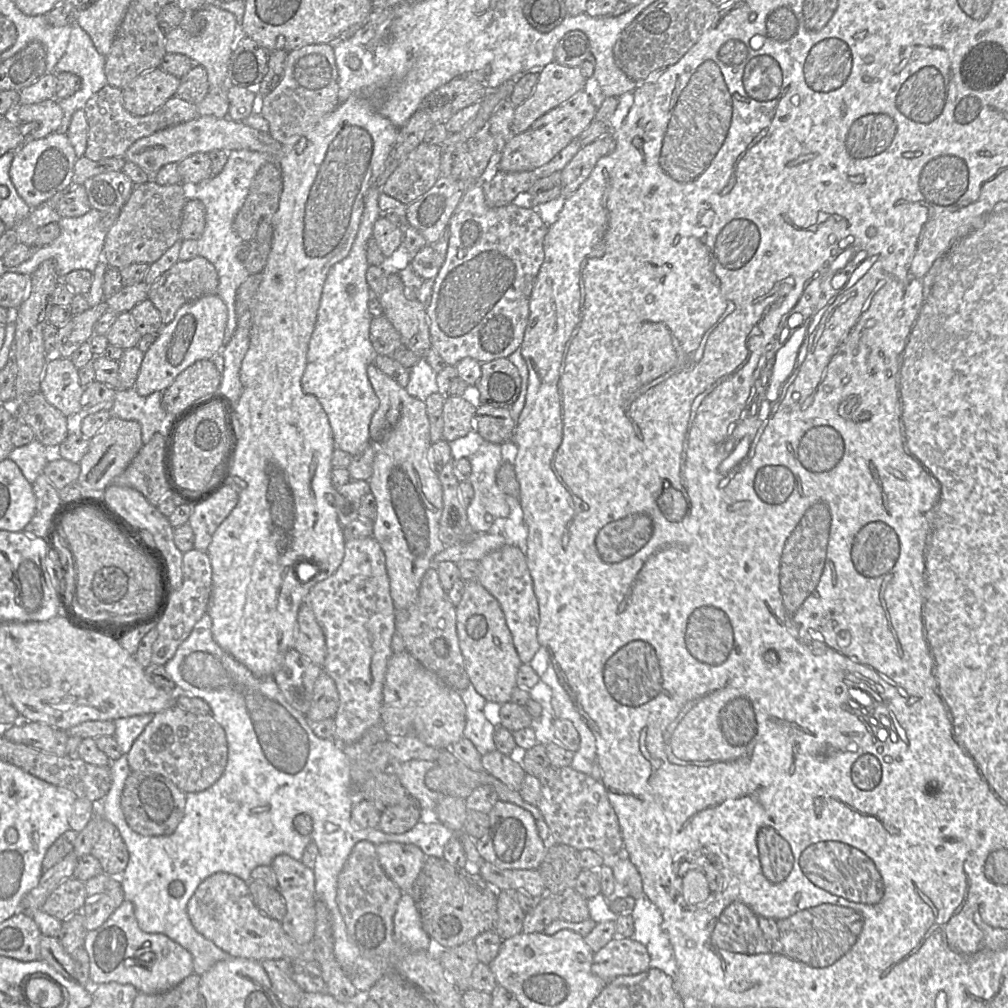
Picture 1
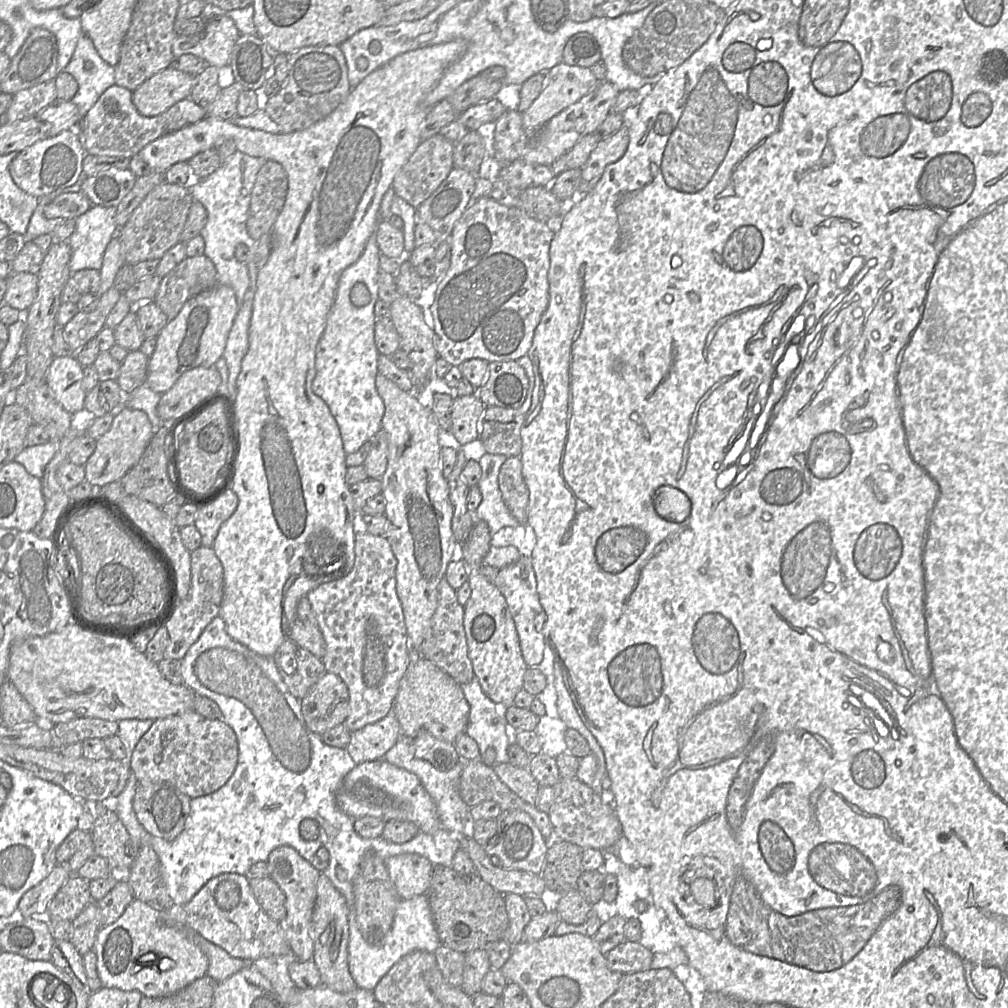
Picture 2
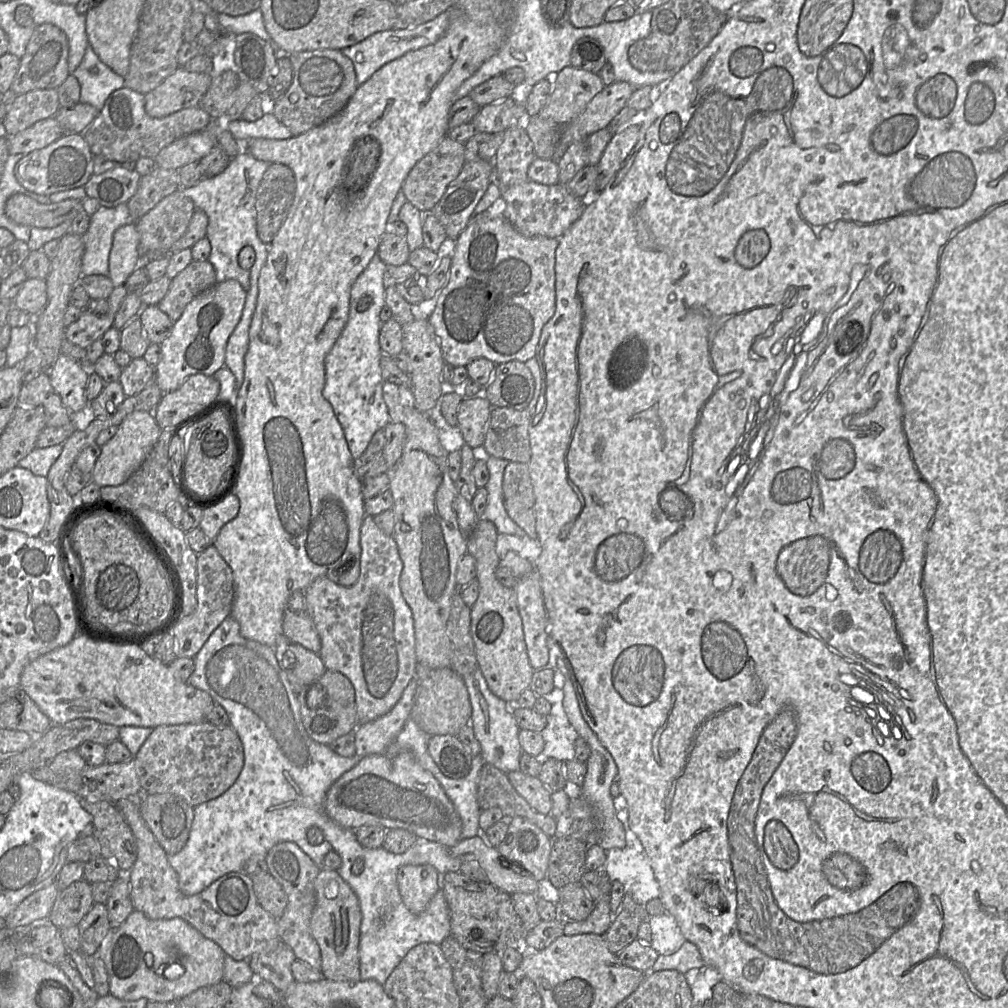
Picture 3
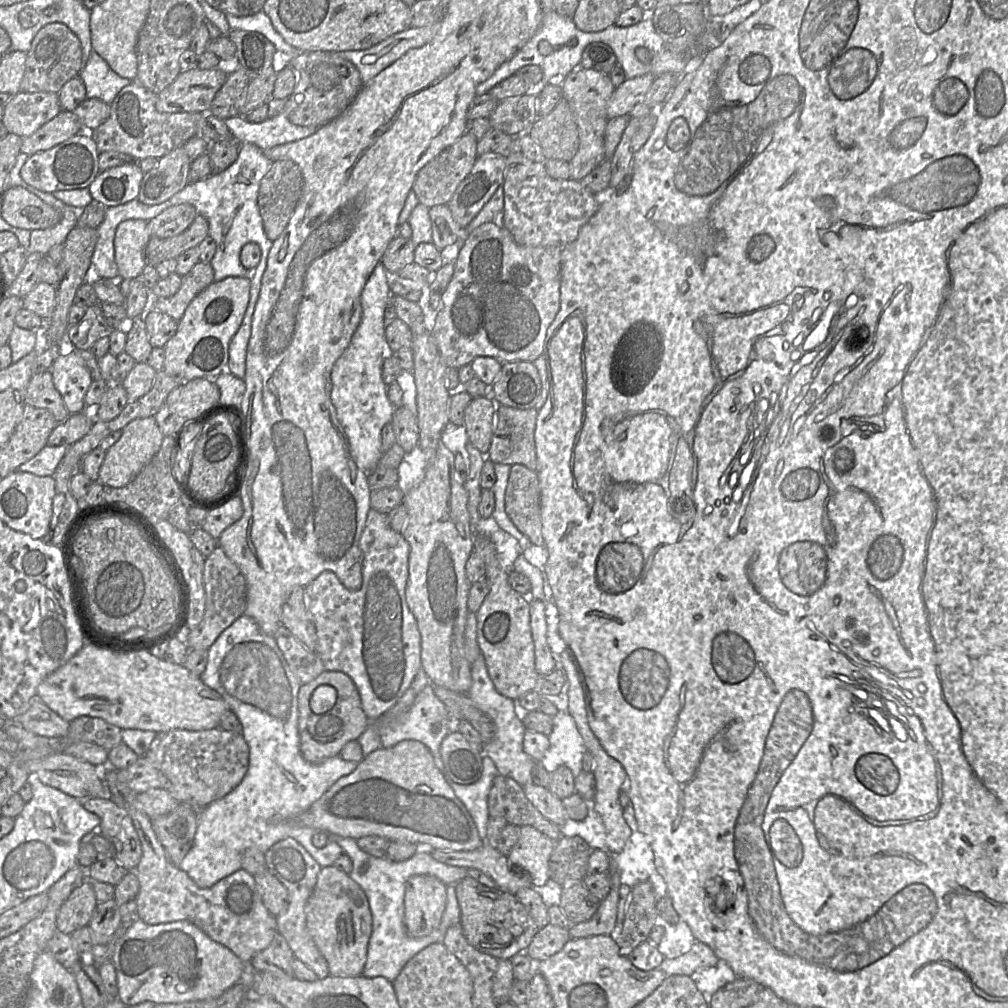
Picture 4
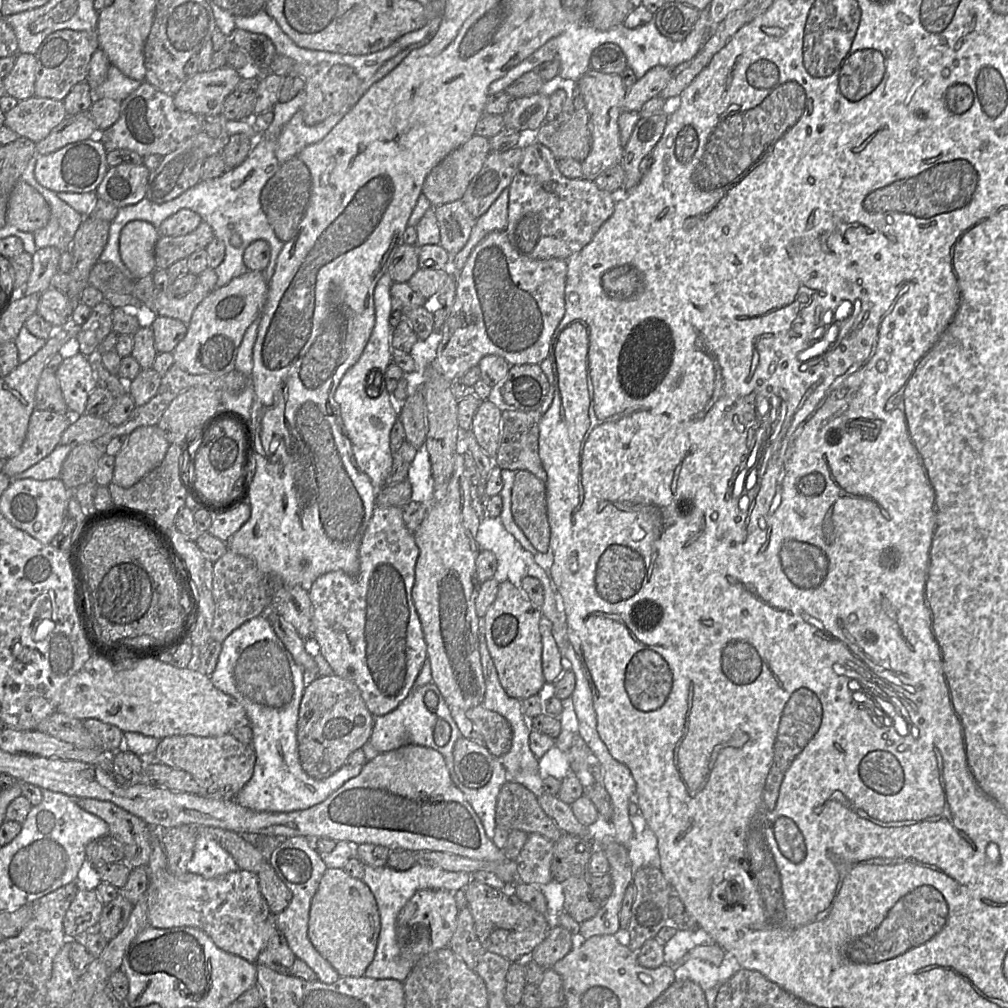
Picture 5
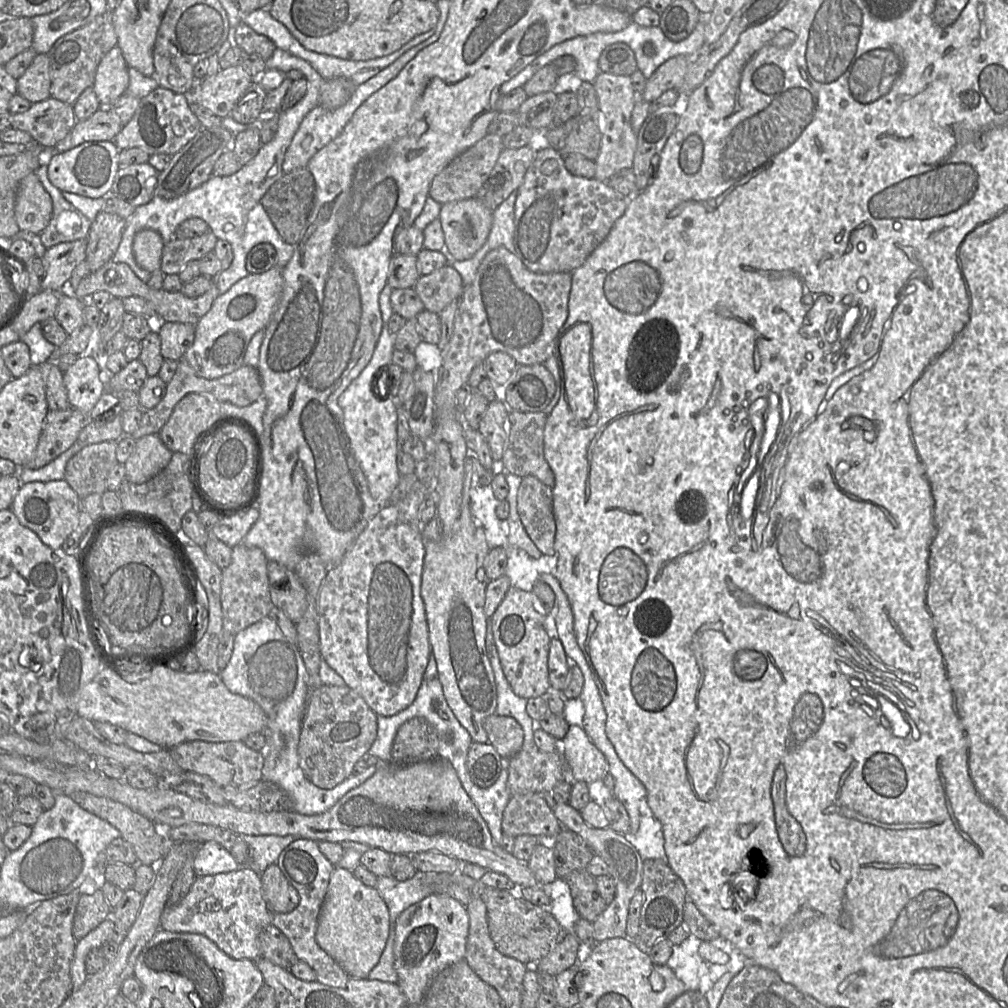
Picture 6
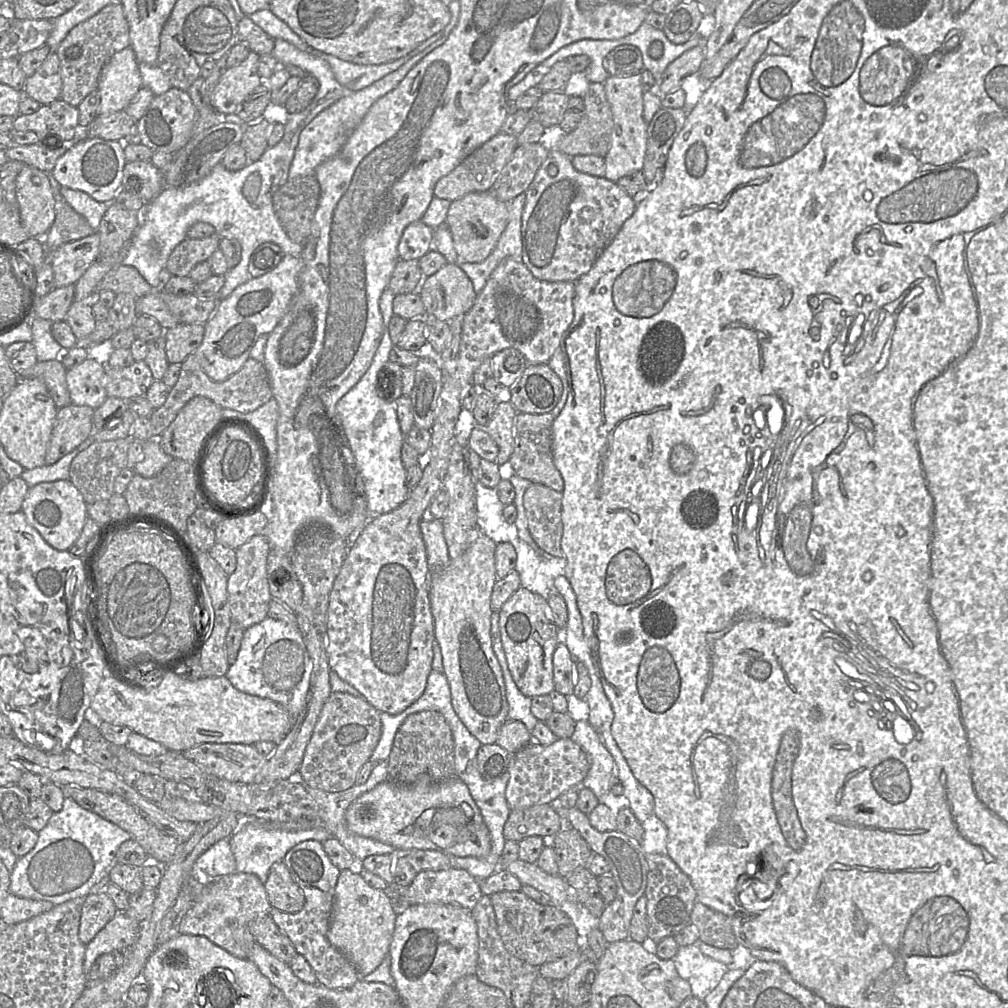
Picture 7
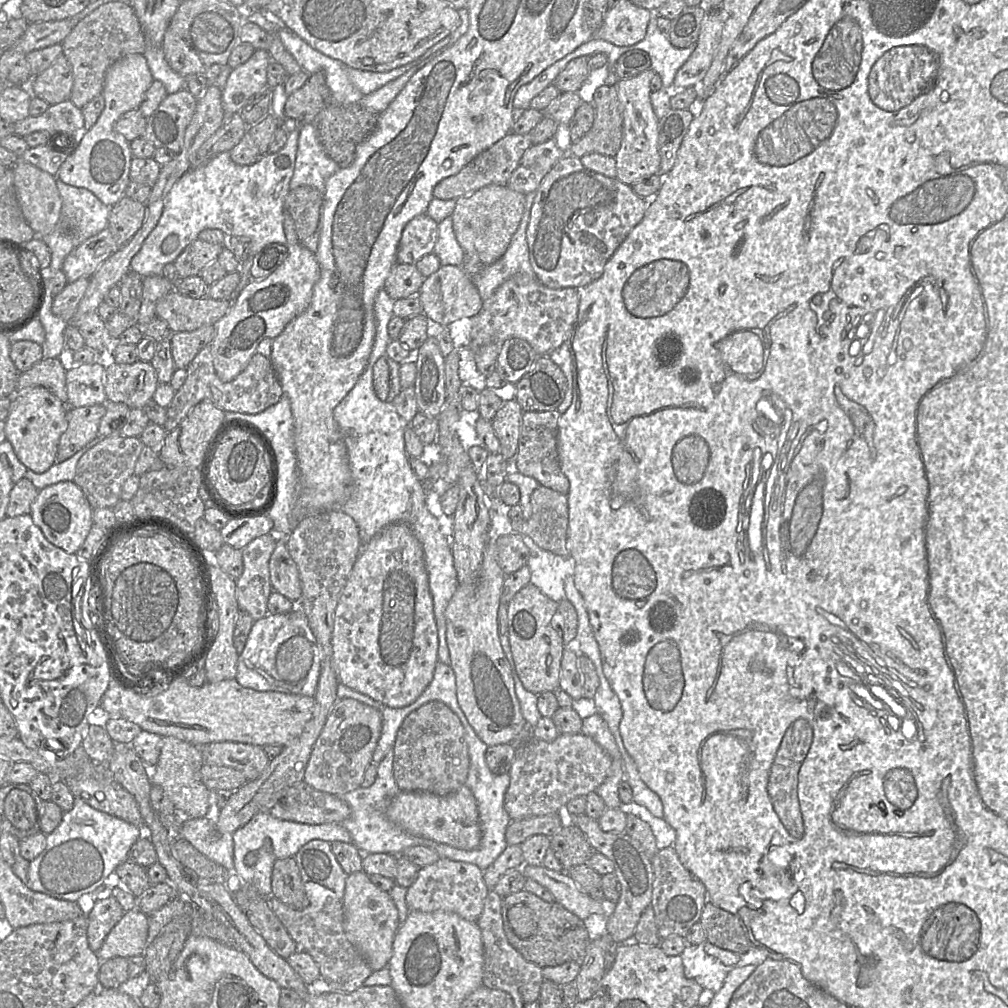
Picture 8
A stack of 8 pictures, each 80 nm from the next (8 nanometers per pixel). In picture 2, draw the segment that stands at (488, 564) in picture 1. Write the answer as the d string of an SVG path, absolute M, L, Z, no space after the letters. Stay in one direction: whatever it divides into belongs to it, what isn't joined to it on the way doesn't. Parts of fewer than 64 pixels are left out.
M521 557L517 562L499 569L492 581L506 599L519 637L523 659L528 667L539 665L547 645L544 635L546 614L539 600L537 583L531 557Z

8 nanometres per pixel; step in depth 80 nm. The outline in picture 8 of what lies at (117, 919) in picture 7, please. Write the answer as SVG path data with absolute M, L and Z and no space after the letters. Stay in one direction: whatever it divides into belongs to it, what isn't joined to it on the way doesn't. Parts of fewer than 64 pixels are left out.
M138 909L125 912L120 921L107 935L101 948L95 952L100 962L105 962L114 957L125 957L129 959L134 956L144 956L148 945L149 923L149 916Z

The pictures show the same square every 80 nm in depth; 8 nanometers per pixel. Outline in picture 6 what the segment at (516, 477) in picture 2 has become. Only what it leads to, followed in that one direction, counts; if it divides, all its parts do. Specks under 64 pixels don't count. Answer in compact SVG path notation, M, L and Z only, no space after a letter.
M534 476L522 477L517 511L526 533L543 555L554 555L556 523L552 488Z

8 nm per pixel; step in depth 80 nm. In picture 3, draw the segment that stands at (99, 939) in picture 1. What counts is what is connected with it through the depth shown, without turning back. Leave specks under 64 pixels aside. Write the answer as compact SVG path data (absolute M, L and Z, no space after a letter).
M133 910L127 919L108 934L99 953L108 976L110 994L125 1001L146 998L168 1002L197 989L223 981L225 952L184 919L150 919Z

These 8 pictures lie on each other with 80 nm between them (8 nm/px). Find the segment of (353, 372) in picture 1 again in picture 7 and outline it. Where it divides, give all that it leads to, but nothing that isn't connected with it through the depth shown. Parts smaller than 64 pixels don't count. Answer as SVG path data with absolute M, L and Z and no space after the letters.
M389 288L382 292L379 301L379 309L383 318L381 342L367 371L338 400L336 405L356 466L363 478L368 520L397 508L406 500L410 491L406 485L407 469L401 460L401 449L405 435L400 429L395 401L385 400L377 391L378 372L390 360L390 350L394 345L388 329L390 319L394 314L394 296Z

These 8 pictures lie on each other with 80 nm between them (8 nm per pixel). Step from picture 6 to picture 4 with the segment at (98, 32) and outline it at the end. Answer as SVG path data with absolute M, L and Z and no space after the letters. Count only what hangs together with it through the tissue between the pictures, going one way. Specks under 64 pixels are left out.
M55 22L43 26L31 42L26 52L25 71L21 91L54 92L58 94L63 85L71 78L78 76L83 68L83 52L78 37L66 25Z

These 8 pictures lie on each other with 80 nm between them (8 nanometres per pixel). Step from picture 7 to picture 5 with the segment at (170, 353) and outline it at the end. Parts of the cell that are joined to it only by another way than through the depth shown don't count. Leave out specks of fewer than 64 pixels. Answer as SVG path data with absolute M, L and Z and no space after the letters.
M151 316L149 319L157 353L172 352L186 335L188 325L180 320L163 316Z

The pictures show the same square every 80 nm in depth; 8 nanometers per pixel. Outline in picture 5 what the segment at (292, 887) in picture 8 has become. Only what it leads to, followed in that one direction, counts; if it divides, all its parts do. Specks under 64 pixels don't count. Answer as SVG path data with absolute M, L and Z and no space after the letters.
M267 862L257 876L260 893L270 911L275 915L285 911L291 902L292 892L277 876L274 868Z

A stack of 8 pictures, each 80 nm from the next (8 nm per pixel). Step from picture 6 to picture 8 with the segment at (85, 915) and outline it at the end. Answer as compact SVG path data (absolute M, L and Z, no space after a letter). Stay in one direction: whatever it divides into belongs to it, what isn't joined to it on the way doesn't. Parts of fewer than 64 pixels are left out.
M114 897L97 900L93 906L86 907L87 916L87 939L89 947L93 952L97 952L109 932L120 921L125 914L125 911Z

